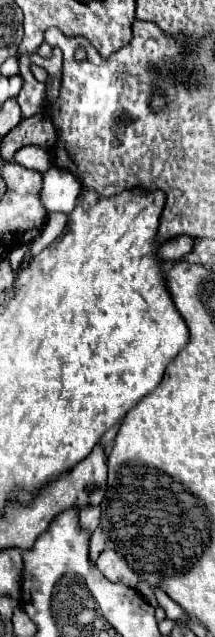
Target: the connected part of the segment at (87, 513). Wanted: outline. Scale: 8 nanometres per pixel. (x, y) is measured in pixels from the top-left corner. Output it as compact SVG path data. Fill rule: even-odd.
M99 508L81 510L79 512L79 522L81 522L81 528L89 530L89 534L91 534L97 528L97 524L99 524Z

